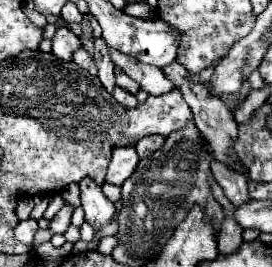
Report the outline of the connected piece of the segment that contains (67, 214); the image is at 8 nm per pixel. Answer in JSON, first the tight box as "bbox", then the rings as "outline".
{"bbox":[49,204,73,234],"outline":[[[65,204],[57,214],[55,214],[55,218],[49,222],[49,230],[53,232],[53,234],[63,234],[67,228],[69,228],[69,220],[71,220],[71,214],[73,214],[73,206],[69,206],[69,204]]]}

